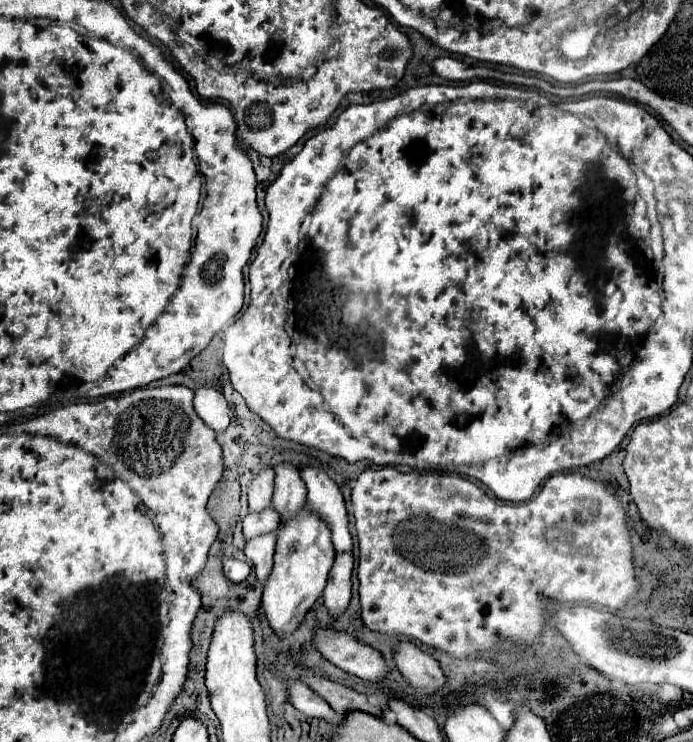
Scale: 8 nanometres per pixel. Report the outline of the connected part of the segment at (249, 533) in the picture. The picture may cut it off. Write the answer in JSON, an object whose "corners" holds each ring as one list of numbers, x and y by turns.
{"corners":[[273,507,261,513,247,513,247,517,243,519,245,541,257,535,263,535,263,533,273,533,277,527,279,527,279,513]]}

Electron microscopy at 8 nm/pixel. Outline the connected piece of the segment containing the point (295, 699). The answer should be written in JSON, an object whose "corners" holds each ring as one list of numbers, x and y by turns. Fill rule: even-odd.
{"corners":[[289,681,289,699,293,703,293,707,309,717,317,717,317,719,325,719,329,723,339,725,341,717,327,705,327,701,323,701,313,689,309,689,305,683,299,681]]}

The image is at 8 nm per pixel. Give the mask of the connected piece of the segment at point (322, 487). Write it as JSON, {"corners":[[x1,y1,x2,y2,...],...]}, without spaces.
{"corners":[[301,467,301,479,307,485,307,507,315,511,331,529,335,553,351,553,353,539,347,529,347,509,337,483,317,467]]}

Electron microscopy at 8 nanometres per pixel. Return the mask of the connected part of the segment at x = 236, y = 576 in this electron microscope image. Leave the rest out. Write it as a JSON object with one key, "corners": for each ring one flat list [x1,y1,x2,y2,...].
{"corners":[[225,557,223,567,225,567,225,577,233,583,245,581,249,571,251,571,251,565,247,561,239,561,239,559,233,559,233,557]]}

